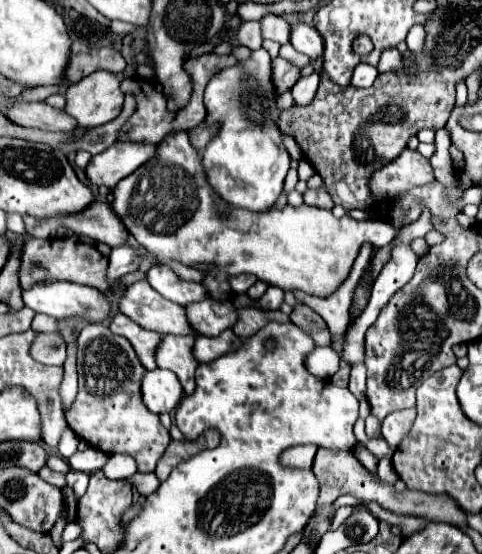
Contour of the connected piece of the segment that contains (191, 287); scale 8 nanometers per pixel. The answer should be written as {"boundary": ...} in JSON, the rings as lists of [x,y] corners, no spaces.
{"boundary":[[[154,265],[148,271],[148,283],[162,297],[166,297],[166,299],[170,299],[182,307],[188,303],[204,301],[210,297],[208,289],[204,289],[202,283],[180,281],[180,277],[176,277],[176,273],[172,273],[172,269],[168,269],[168,265]]]}

